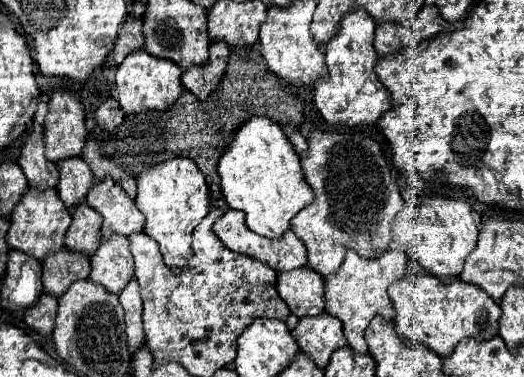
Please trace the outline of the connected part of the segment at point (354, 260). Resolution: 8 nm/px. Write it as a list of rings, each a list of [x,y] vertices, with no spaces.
[[[388,249],[386,253],[382,253],[376,259],[362,259],[356,251],[346,251],[346,257],[344,257],[340,269],[326,281],[326,313],[342,321],[346,341],[356,355],[366,353],[364,331],[368,329],[370,321],[376,315],[384,317],[386,321],[394,321],[397,334],[410,341],[412,346],[422,344],[412,337],[410,319],[400,319],[396,325],[396,311],[394,318],[394,307],[392,307],[392,301],[388,299],[388,293],[386,293],[388,285],[392,285],[394,281],[404,277],[406,261],[408,261],[408,257],[400,249],[394,249],[394,251]]]

